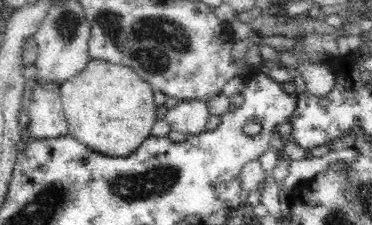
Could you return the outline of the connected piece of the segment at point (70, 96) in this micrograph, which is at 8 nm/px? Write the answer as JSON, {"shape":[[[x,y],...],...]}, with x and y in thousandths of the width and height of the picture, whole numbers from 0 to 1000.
{"shape":[[[245,262],[242,276],[234,276],[234,293],[223,298],[223,311],[215,311],[207,329],[202,329],[202,338],[196,338],[196,347],[183,347],[161,382],[161,440],[175,524],[180,529],[183,596],[207,618],[212,631],[223,636],[223,644],[239,653],[245,667],[280,689],[331,698],[336,689],[358,684],[358,676],[374,658],[374,644],[392,613],[406,604],[406,564],[425,529],[417,511],[425,476],[417,462],[417,449],[411,449],[411,409],[414,400],[406,391],[406,378],[398,364],[390,364],[355,302],[320,284],[301,284],[298,276],[280,276],[277,267]]]}

